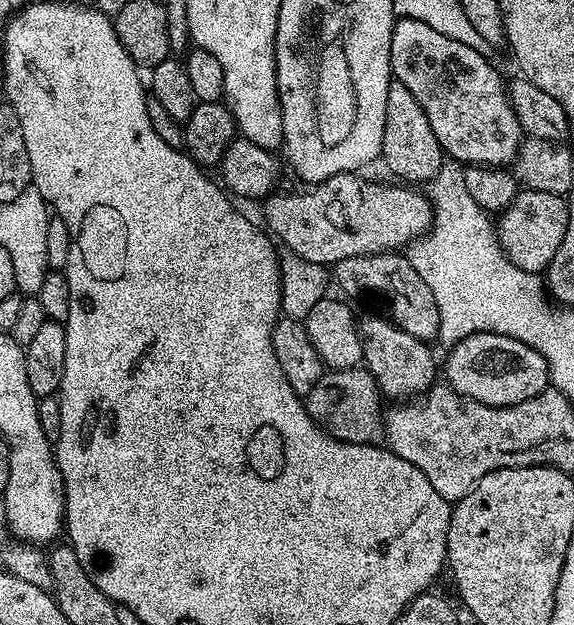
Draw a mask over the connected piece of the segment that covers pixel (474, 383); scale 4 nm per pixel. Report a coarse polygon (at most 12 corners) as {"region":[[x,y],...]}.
{"region":[[504,335],[449,346],[445,384],[508,407],[550,385],[544,355]]}

